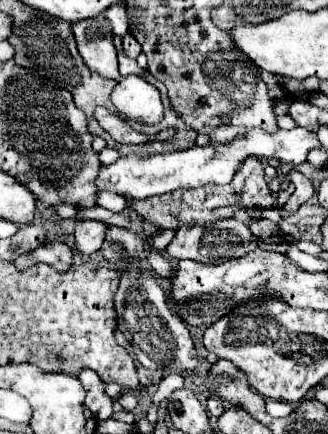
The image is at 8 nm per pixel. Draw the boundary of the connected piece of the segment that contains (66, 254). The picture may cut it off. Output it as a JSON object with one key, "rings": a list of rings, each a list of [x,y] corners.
{"rings":[[[60,240],[44,242],[42,246],[28,252],[26,256],[28,256],[30,264],[44,262],[44,264],[50,264],[52,268],[56,268],[58,272],[66,272],[70,268],[70,264],[72,264],[72,250]]]}

